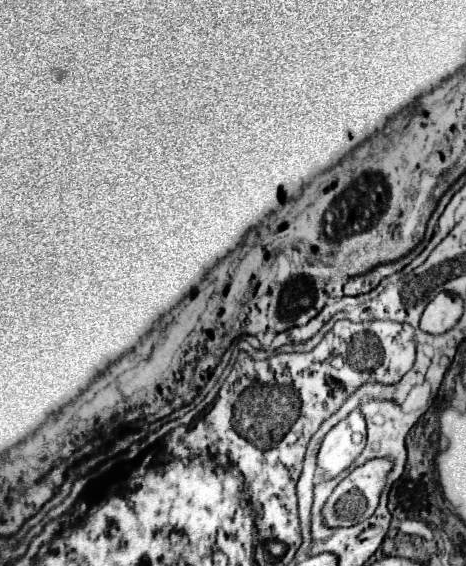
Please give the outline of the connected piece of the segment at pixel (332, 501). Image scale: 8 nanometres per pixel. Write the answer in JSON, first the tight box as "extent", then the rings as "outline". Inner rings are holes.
{"extent":[322,459,392,527],"outline":[[[372,459],[366,465],[356,467],[348,477],[344,477],[340,485],[332,491],[332,495],[328,497],[322,509],[324,525],[326,527],[352,527],[368,519],[378,507],[378,499],[380,499],[380,493],[390,469],[392,469],[392,463],[388,459]]]}

